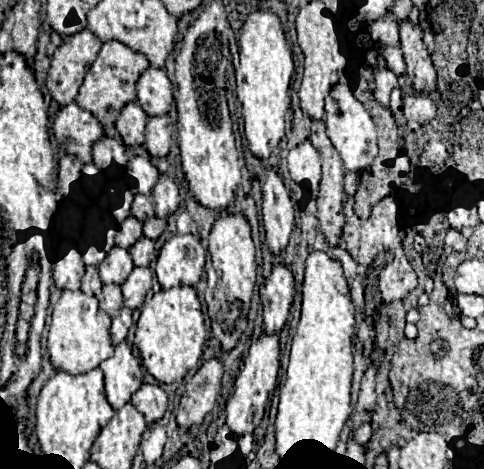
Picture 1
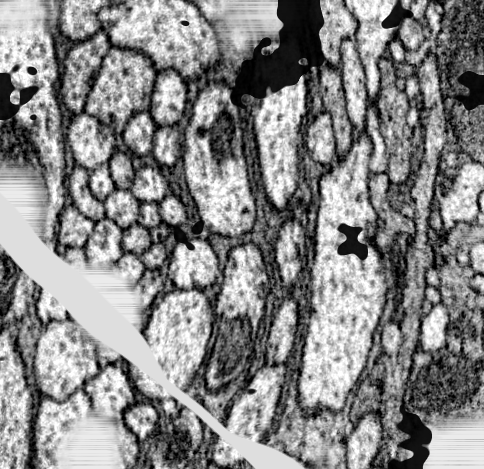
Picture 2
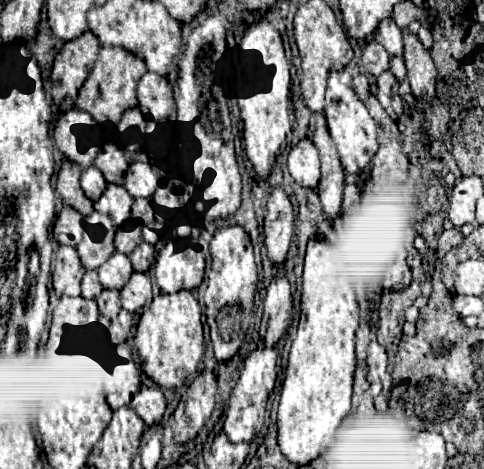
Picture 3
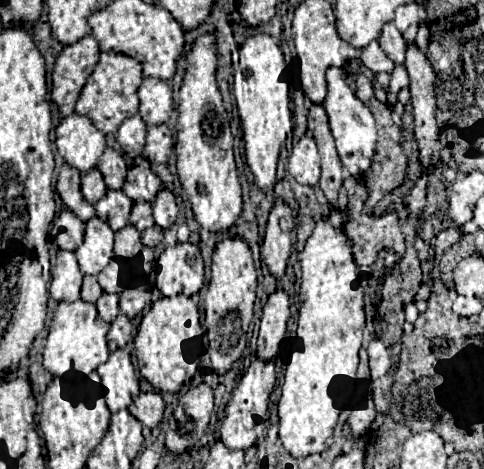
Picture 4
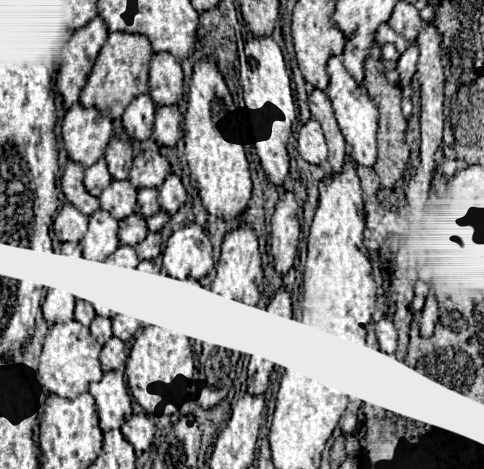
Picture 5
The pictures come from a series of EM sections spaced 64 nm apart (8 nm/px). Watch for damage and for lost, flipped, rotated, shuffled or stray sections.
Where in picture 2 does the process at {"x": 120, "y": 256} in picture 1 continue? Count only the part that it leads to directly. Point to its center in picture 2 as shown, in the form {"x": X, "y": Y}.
{"x": 130, "y": 269}

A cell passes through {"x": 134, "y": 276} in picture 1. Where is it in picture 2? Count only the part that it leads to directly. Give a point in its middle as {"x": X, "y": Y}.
{"x": 143, "y": 294}

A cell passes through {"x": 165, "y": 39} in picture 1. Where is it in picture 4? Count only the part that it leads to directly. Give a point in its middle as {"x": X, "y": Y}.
{"x": 148, "y": 33}

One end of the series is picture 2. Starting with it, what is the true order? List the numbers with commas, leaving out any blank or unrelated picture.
2, 5, 4, 3, 1

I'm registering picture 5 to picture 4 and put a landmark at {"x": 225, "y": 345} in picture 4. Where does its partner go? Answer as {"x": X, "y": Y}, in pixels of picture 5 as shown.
{"x": 216, "y": 369}

